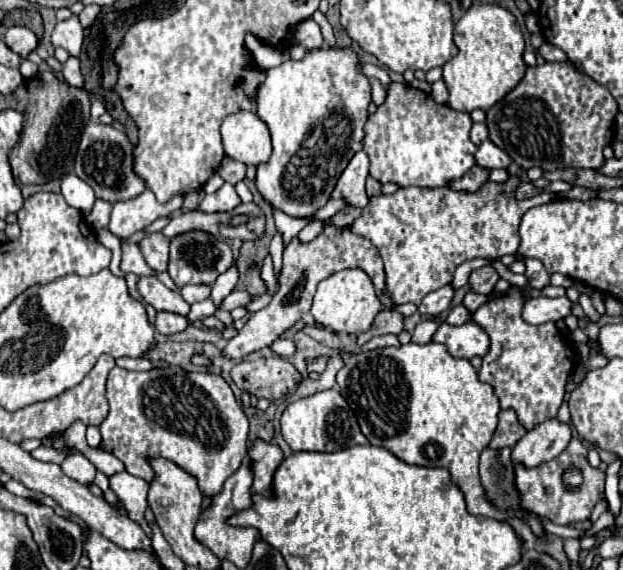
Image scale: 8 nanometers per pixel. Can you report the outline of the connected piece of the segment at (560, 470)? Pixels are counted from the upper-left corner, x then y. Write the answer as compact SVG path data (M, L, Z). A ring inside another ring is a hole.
M572 439L570 445L556 459L540 465L540 467L526 469L526 467L518 465L516 467L516 489L518 489L520 507L528 509L536 515L548 517L552 523L558 523L558 525L568 525L568 523L590 519L594 505L604 497L604 473L600 469L592 469L586 455L588 455L588 449L582 445L582 441ZM568 469L576 469L582 473L584 481L582 481L580 489L570 489L564 483L564 471L568 471Z

